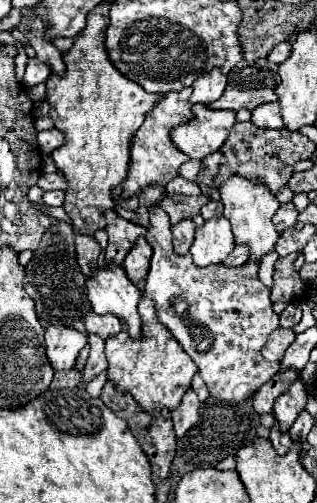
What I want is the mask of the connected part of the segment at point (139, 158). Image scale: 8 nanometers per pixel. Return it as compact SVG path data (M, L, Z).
M182 88L180 92L166 92L158 104L146 114L144 124L138 128L138 132L132 136L130 144L130 168L128 176L122 182L122 198L130 198L140 194L140 190L148 184L168 184L172 178L178 176L178 168L182 162L188 162L190 158L182 154L170 140L170 128L182 124L184 120L190 120L190 88Z

